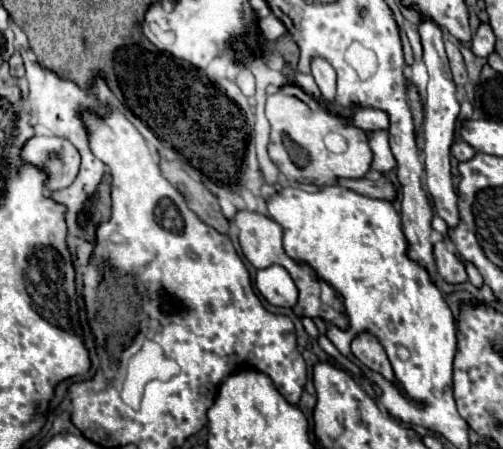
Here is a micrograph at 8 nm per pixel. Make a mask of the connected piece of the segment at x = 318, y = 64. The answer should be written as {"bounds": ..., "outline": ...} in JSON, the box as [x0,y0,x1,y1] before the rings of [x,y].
{"bounds":[312,58,336,100],"outline":[[[312,58],[312,76],[326,100],[334,100],[336,94],[336,72],[324,58]]]}

